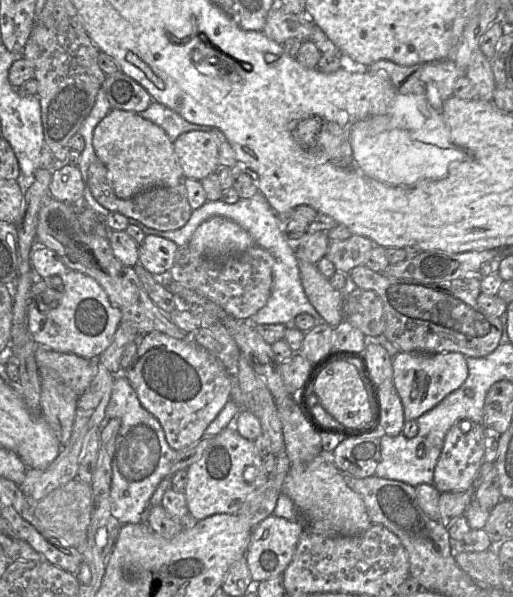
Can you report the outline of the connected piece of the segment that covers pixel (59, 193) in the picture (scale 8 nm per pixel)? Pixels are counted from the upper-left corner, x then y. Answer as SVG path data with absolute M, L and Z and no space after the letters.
M59 163L52 172L50 195L65 203L84 201L84 183L78 166Z

